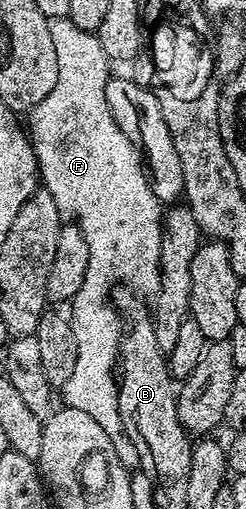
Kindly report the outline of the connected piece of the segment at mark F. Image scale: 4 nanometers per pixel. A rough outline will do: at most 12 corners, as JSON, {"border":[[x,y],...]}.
{"border":[[51,19],[28,112],[40,179],[88,241],[65,406],[144,463],[118,412],[117,283],[157,288],[164,207],[108,109],[97,34]]}

